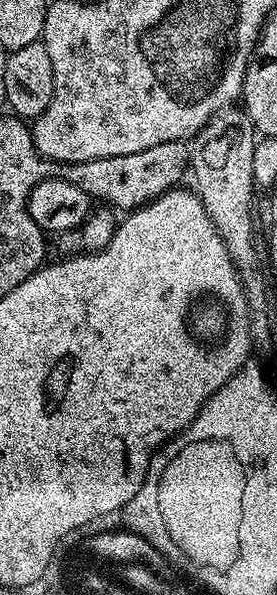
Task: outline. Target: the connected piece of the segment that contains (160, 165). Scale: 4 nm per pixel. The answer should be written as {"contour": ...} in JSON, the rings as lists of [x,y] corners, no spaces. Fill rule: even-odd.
{"contour":[[[183,140],[159,142],[159,146],[151,146],[147,150],[139,150],[139,154],[112,156],[111,158],[95,158],[91,162],[67,164],[63,168],[63,179],[79,186],[90,198],[104,202],[114,209],[132,210],[150,204],[165,192],[178,187],[181,180],[186,179],[190,171],[190,145]]]}

